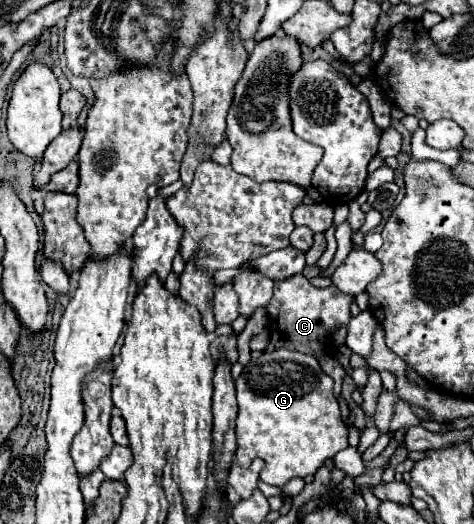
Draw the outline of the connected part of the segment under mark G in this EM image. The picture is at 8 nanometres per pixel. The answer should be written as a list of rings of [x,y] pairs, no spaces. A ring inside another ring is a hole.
[[[279,348],[279,350],[273,350],[269,354],[261,354],[259,358],[251,360],[249,364],[243,366],[243,372],[241,376],[237,378],[235,382],[237,386],[237,404],[239,404],[239,416],[237,416],[237,452],[235,452],[235,462],[237,464],[243,464],[243,468],[247,464],[251,464],[251,460],[255,458],[263,458],[265,460],[265,468],[261,472],[261,480],[267,482],[267,484],[273,484],[273,486],[283,486],[287,484],[291,478],[295,476],[309,476],[309,474],[315,474],[317,468],[321,468],[321,464],[327,460],[327,458],[333,458],[339,450],[347,448],[349,442],[347,442],[347,428],[343,424],[343,418],[341,418],[341,410],[339,410],[339,402],[335,400],[333,396],[333,380],[331,376],[327,376],[319,362],[313,358],[313,356],[307,356],[307,354],[301,354],[301,352],[293,352],[293,350],[285,350],[285,348]]]

